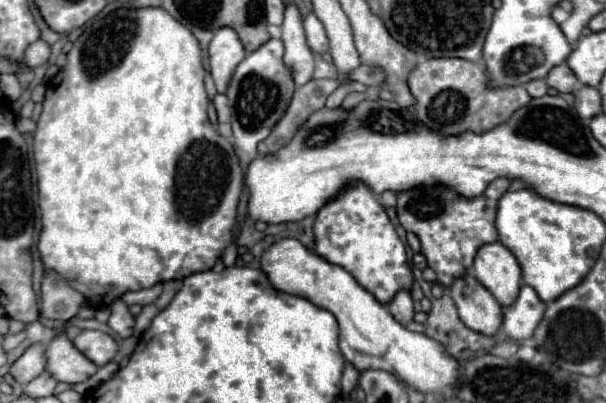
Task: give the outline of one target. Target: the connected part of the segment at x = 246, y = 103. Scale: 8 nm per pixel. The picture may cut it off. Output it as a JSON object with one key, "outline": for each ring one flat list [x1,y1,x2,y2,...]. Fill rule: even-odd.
{"outline":[[269,39,265,45,249,53,237,65,235,75,229,83,227,97,231,105,231,127,233,127,233,137,235,137,235,153,243,169,257,157,257,143,263,141,271,133,277,121,285,115,287,105,293,97,295,83,285,63,281,63,283,51,285,47,281,39]]}

